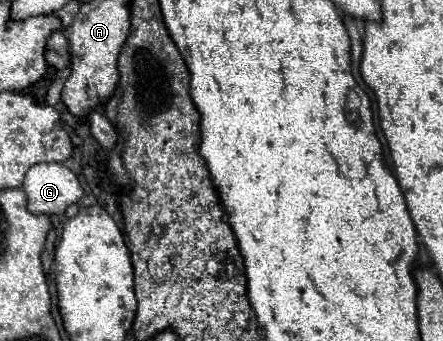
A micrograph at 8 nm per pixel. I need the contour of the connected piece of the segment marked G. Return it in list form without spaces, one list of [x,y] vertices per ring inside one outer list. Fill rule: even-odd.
[[[56,162],[32,166],[26,172],[22,190],[28,196],[28,212],[50,216],[64,214],[64,210],[84,194],[76,174]]]

